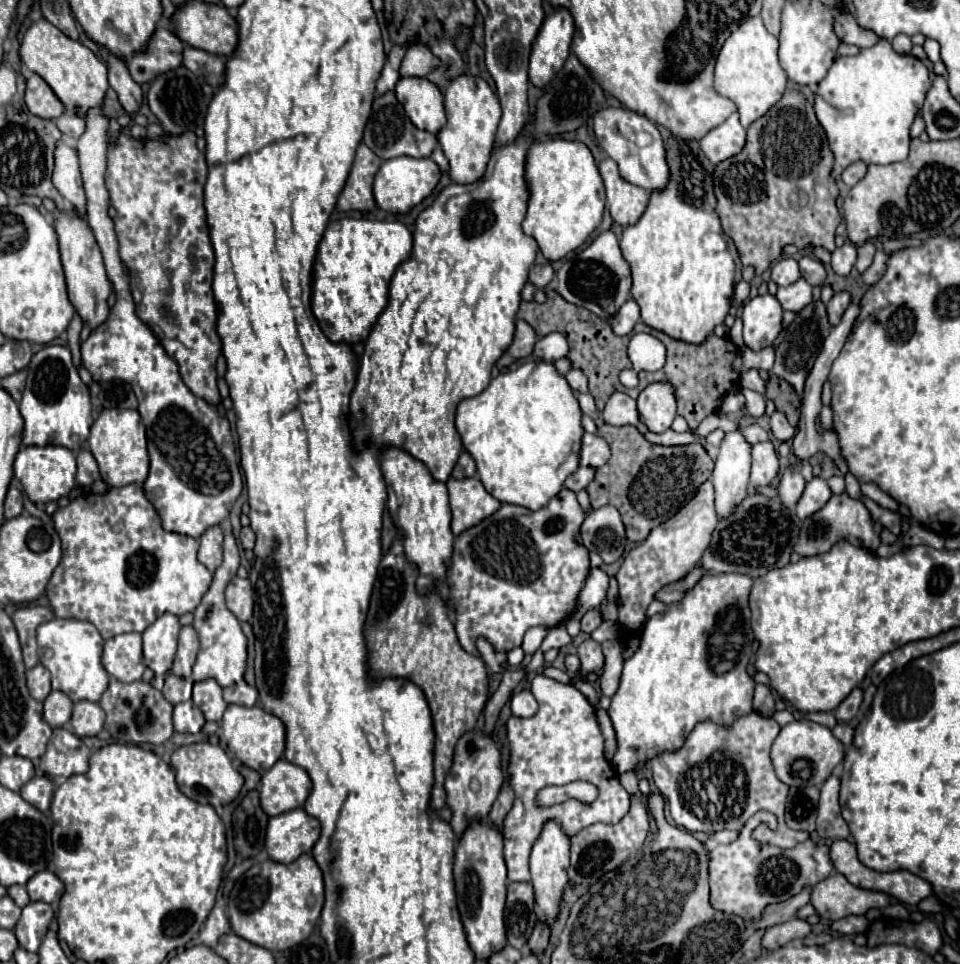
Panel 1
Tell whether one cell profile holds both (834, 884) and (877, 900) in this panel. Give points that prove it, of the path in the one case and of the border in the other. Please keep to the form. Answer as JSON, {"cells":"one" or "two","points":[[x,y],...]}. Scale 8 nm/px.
{"cells":"one","points":[[856,892]]}

